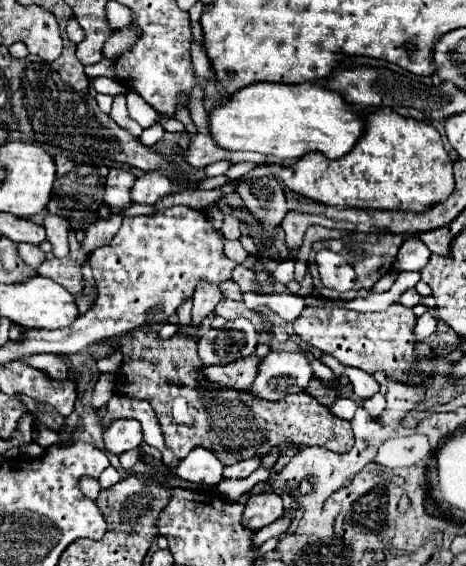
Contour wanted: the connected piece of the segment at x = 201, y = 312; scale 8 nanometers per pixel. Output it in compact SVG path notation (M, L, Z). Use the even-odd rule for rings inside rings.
M199 283L197 291L193 295L193 311L191 311L191 321L197 323L191 327L189 337L193 341L197 341L197 331L199 331L199 323L203 323L203 319L207 319L209 313L213 313L213 309L217 307L217 303L223 299L221 291L217 285L211 283Z

